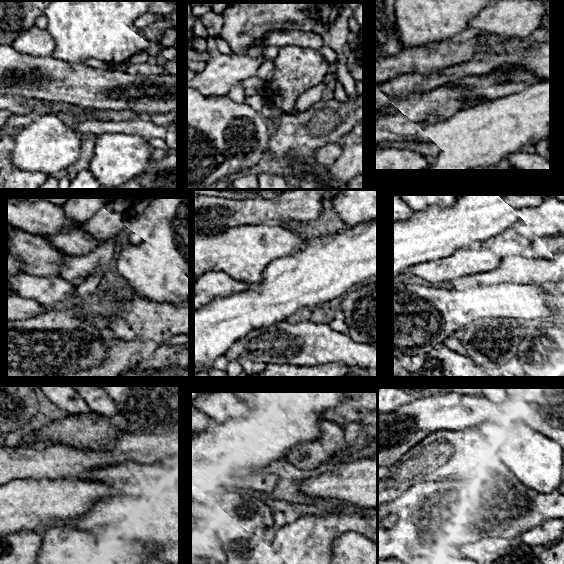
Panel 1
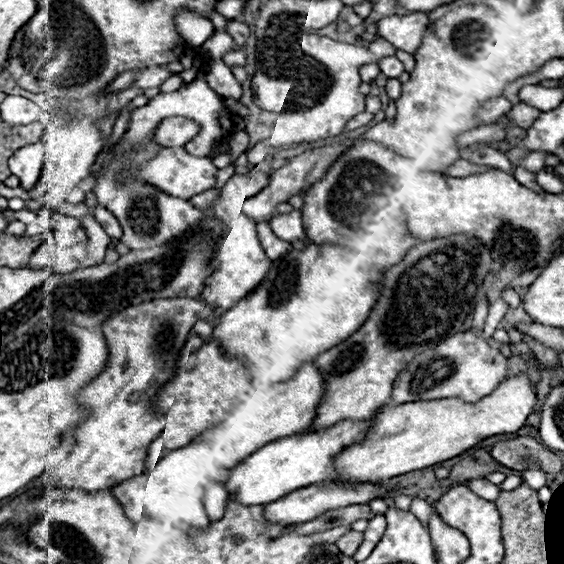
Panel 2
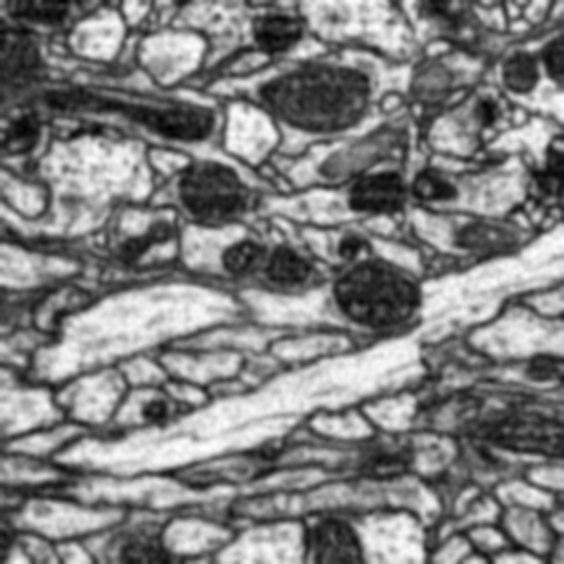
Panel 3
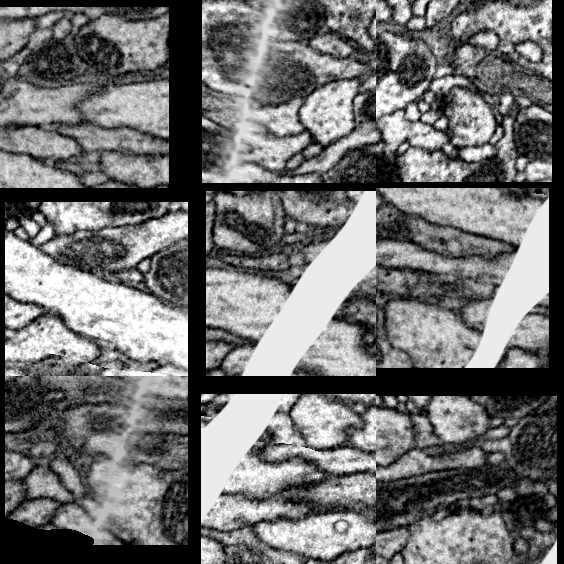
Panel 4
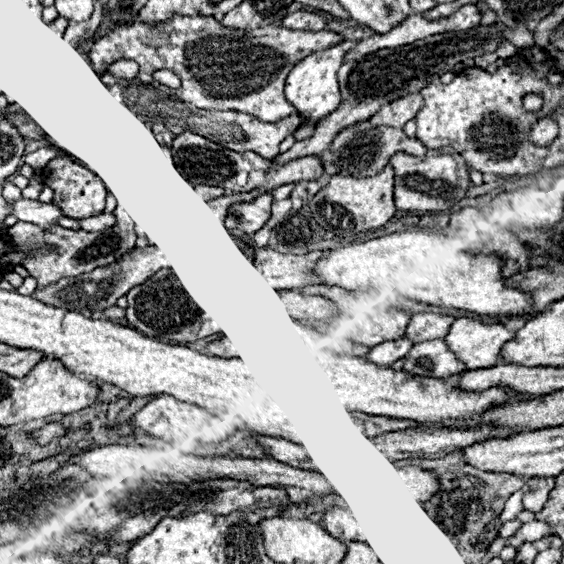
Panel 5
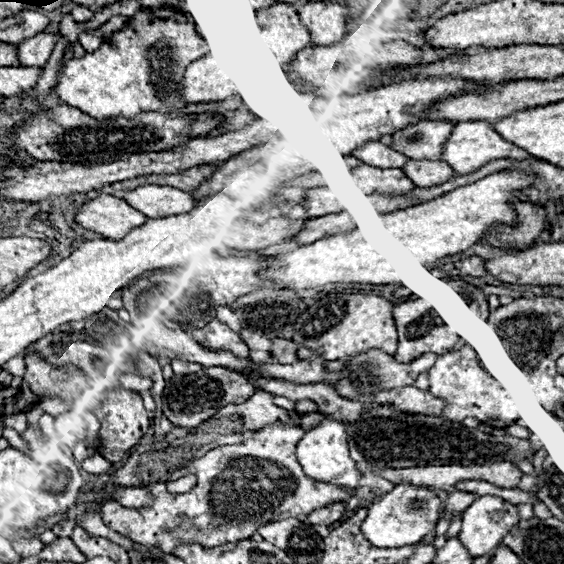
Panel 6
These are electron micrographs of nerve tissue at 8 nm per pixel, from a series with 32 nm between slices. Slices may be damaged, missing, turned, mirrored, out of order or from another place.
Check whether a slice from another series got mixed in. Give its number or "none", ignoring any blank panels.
2

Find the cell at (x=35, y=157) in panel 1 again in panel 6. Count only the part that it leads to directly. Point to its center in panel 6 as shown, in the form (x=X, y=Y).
(x=400, y=517)

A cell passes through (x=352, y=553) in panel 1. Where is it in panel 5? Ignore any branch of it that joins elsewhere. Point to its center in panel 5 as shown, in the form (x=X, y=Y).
(x=543, y=132)

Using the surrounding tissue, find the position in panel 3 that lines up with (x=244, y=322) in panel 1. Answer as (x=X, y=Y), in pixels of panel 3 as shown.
(x=521, y=262)

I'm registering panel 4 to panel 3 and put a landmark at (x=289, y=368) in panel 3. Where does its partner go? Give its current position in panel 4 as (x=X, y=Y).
(x=57, y=167)

